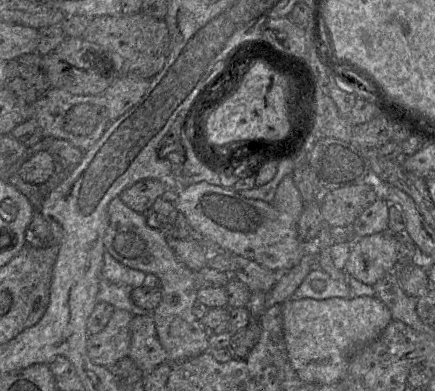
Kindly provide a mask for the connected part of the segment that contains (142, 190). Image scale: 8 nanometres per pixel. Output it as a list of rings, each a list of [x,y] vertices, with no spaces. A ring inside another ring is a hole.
[[[144,179],[125,189],[119,197],[132,210],[146,213],[157,198],[167,197],[167,186],[157,179]]]

